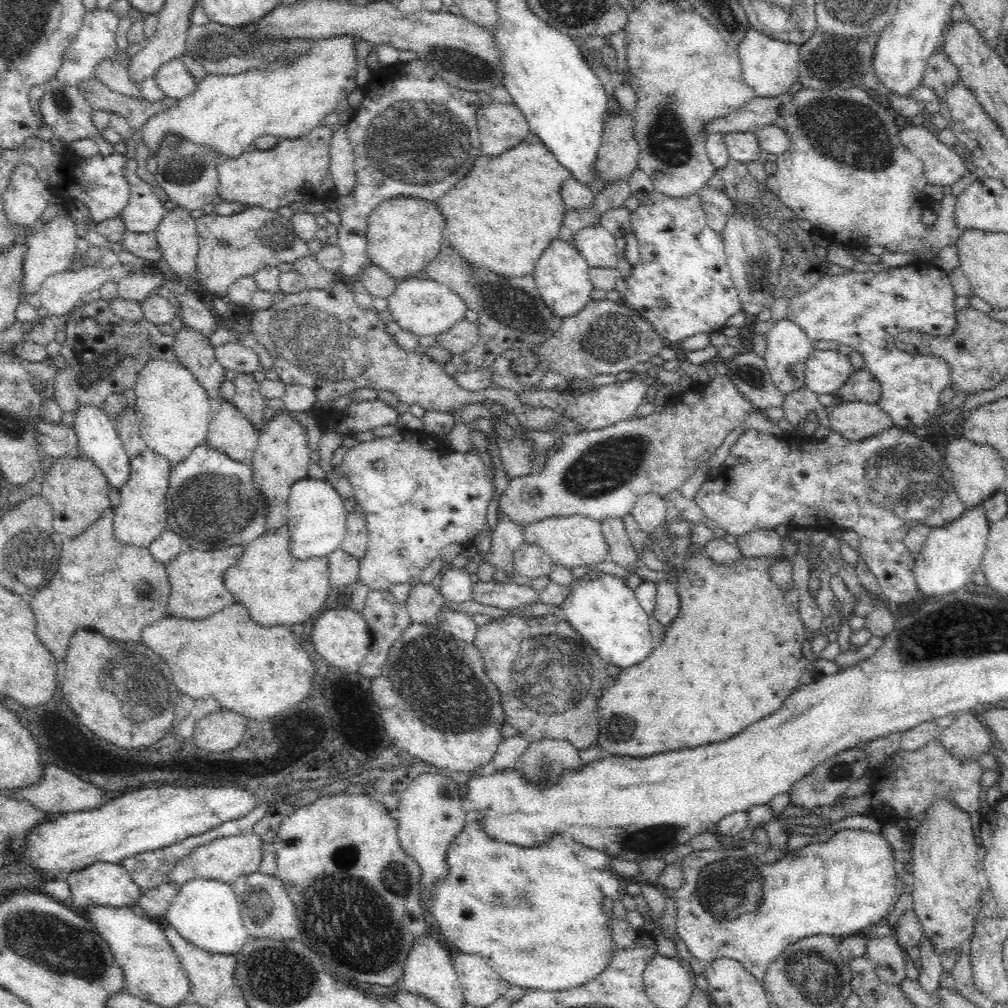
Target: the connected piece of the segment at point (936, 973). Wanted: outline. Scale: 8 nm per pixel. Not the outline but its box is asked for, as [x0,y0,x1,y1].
[917,936,942,994]

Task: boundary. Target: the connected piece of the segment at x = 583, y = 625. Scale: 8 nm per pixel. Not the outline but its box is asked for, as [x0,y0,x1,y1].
[560,571,652,669]

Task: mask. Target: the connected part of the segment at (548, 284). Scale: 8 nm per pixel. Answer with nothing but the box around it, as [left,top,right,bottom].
[532,237,593,319]

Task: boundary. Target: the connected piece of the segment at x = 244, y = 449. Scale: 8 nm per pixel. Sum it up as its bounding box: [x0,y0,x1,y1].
[205,401,259,460]

